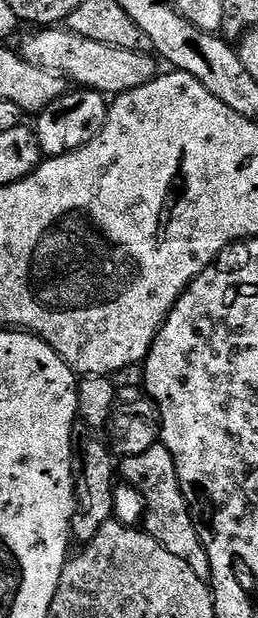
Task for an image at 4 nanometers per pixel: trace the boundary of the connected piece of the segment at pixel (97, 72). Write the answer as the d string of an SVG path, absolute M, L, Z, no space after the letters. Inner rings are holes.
M42 27L22 41L20 55L41 69L51 69L78 87L93 89L103 95L127 93L136 87L144 87L153 77L159 76L159 62L149 53L124 51L124 47L108 47L108 43L96 43L76 35L65 27Z

